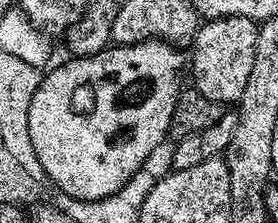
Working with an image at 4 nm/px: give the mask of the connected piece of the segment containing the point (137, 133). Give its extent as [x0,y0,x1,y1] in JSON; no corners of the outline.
[30,42,186,202]

